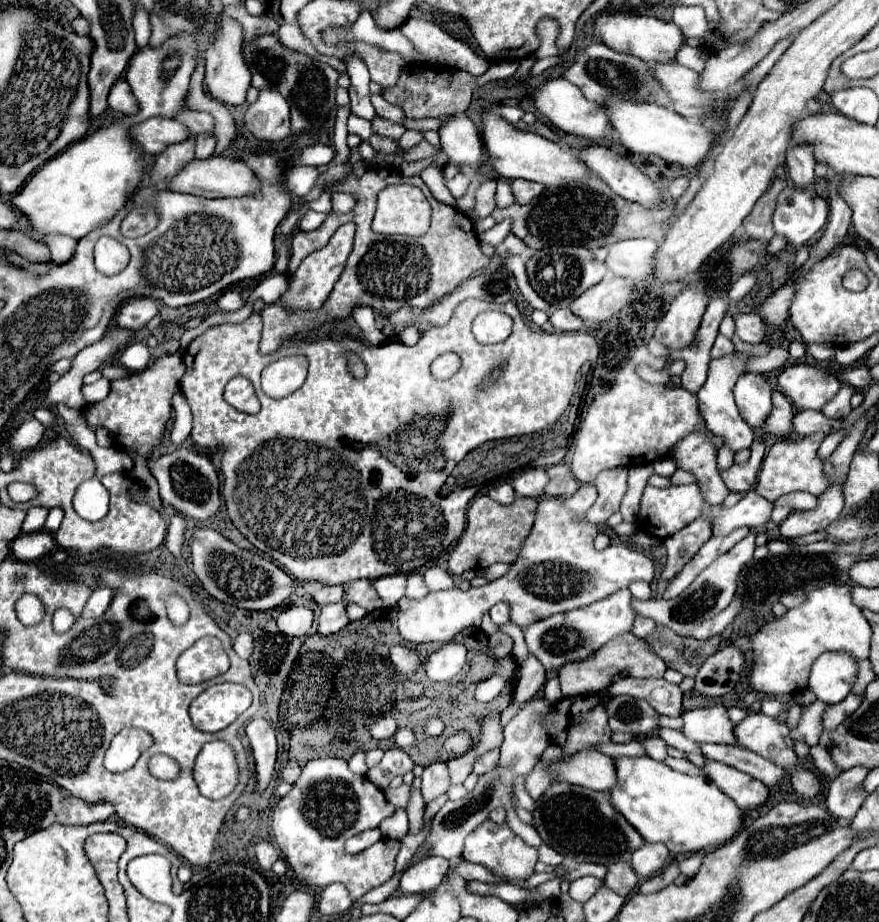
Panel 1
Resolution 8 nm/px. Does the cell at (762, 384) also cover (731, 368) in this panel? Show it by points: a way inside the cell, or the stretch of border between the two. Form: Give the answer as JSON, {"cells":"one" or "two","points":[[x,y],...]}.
{"cells":"two","points":[[747,371],[735,384],[734,399],[741,416],[754,433]]}

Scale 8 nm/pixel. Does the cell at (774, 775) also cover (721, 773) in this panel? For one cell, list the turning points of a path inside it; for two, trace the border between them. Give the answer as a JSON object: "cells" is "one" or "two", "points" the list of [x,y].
{"cells":"two","points":[[706,759],[728,764],[731,768],[736,768],[739,772],[749,774],[749,776],[760,780],[772,789]]}

